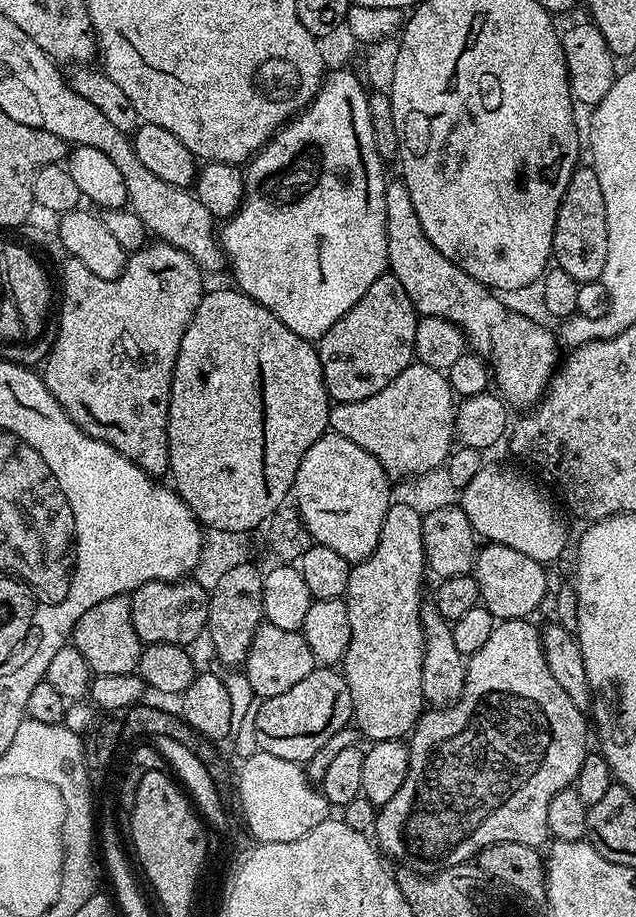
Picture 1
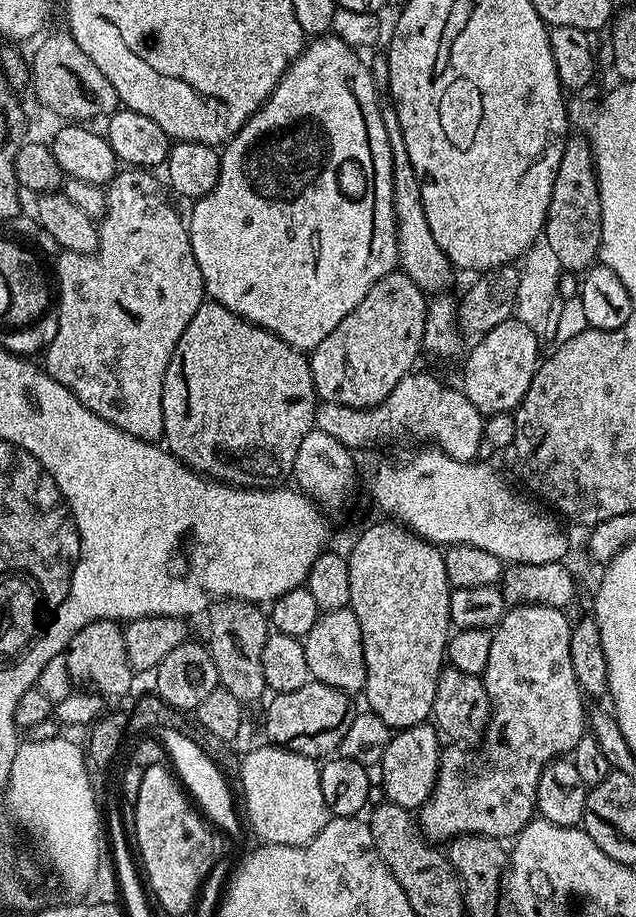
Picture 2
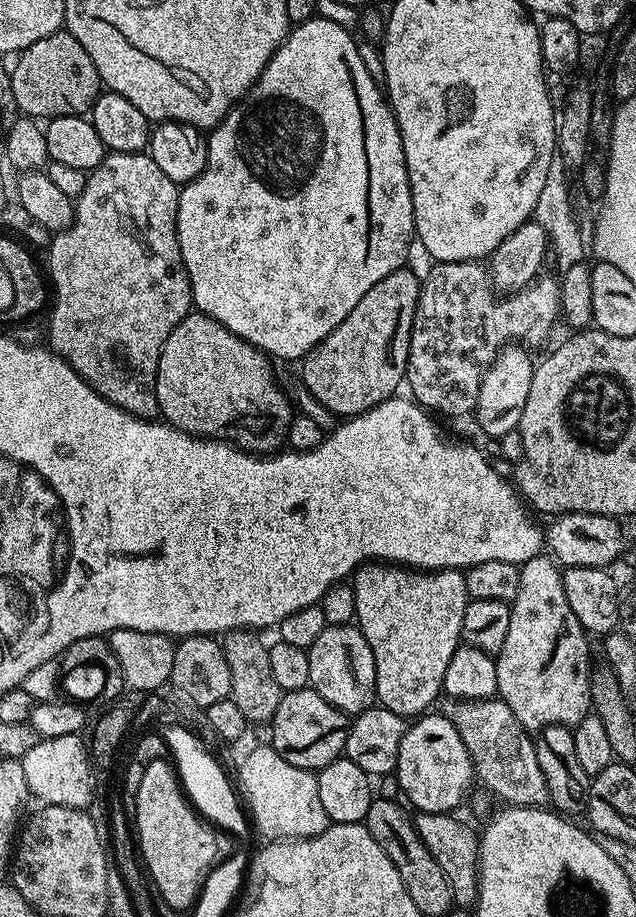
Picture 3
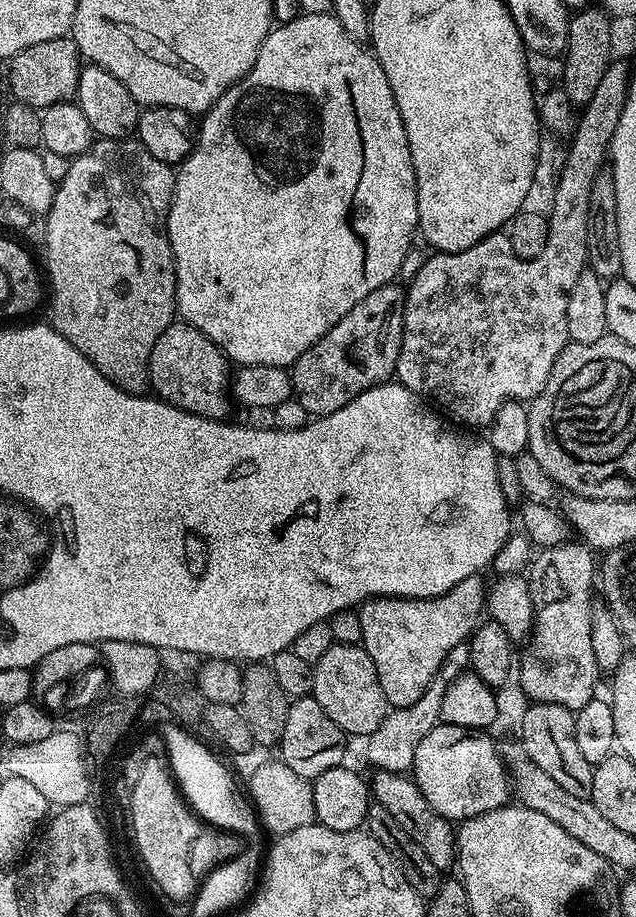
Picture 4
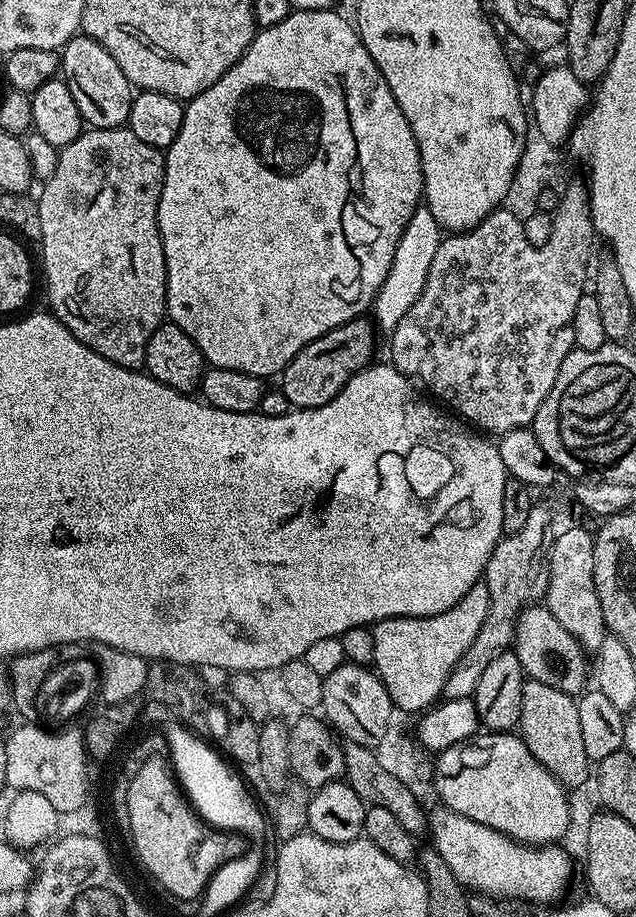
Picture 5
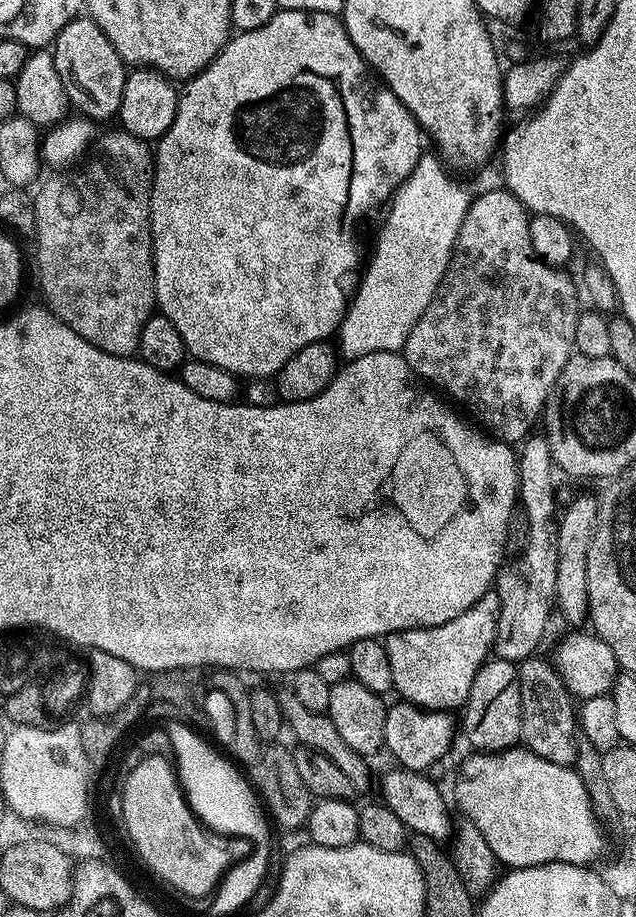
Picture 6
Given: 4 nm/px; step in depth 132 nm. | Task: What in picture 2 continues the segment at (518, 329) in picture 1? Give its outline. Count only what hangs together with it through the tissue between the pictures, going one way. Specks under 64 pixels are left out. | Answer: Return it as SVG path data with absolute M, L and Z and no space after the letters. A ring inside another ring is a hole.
M391 95L380 96L380 113L382 114L382 122L386 126L386 138L390 142L390 150L392 151L392 205L396 215L396 237L398 238L398 254L400 255L399 271L405 272L425 294L447 293L448 287L452 284L454 268L446 258L442 246L438 246L438 242L434 242L434 234L430 234L430 222L426 222L426 210L422 206L422 186L418 174L410 162L410 154L406 154L406 138L402 138L402 126L398 122L398 110L392 102Z

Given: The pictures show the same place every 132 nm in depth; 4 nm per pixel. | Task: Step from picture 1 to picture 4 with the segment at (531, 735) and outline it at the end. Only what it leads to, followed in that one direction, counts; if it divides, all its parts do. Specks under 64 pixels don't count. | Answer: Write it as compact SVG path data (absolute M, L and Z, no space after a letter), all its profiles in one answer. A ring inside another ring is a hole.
M572 543L545 548L531 561L532 576L527 577L527 582L536 607L534 641L537 654L549 660L549 664L548 668L544 664L532 664L521 672L519 669L518 680L520 676L520 688L531 701L578 710L597 695L596 679L601 679L602 673L594 662L594 645L590 642L592 586L594 590L598 564L592 561L594 552L587 544Z

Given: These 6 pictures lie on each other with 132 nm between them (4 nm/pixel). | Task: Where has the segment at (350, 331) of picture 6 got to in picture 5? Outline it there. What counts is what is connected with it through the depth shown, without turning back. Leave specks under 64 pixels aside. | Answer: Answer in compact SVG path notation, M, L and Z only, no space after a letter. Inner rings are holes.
M428 206L417 207L412 213L407 226L404 228L402 238L398 242L398 250L394 254L394 262L386 274L380 287L380 293L374 301L376 320L386 330L396 329L402 318L422 294L426 280L430 274L430 264L434 262L434 254L442 239L442 227L436 220L435 214Z

